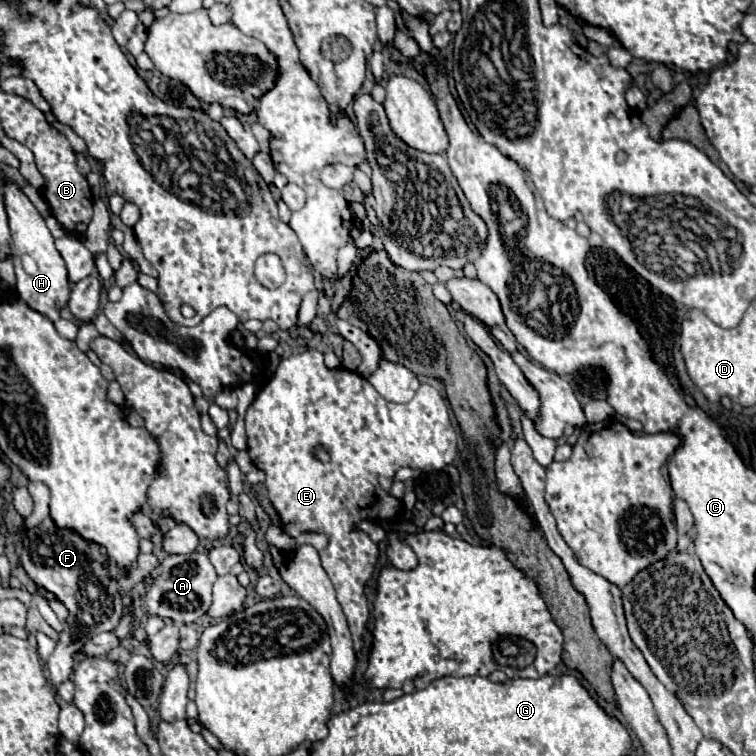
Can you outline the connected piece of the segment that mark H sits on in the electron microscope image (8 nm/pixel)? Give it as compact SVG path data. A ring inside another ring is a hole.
M8 182L4 186L4 204L8 208L8 222L10 222L10 232L12 232L16 290L30 308L42 312L52 322L56 322L56 320L60 320L60 310L64 306L68 306L68 300L70 300L70 280L68 280L66 262L62 260L60 252L56 250L54 238L52 238L44 218L40 216L40 212L22 194L22 190L12 182ZM24 254L28 254L28 256L24 256ZM29 256L32 256L34 260Z

